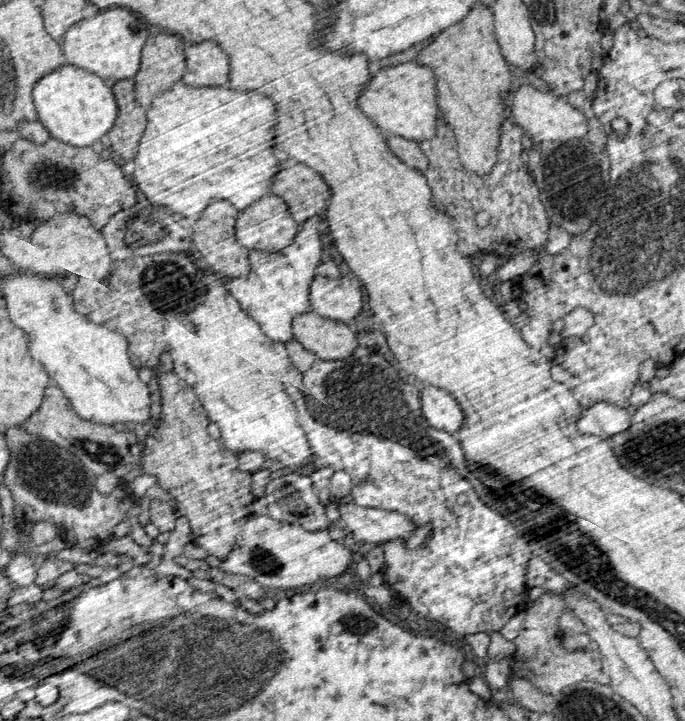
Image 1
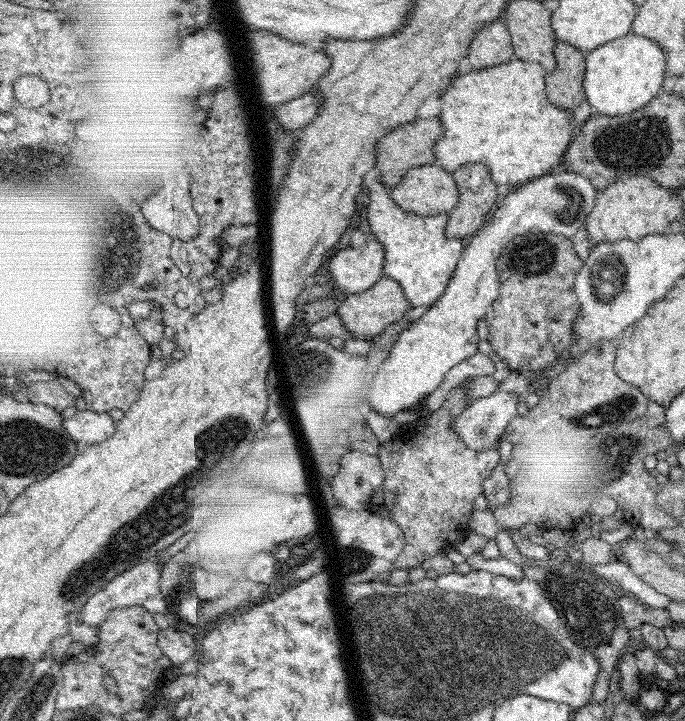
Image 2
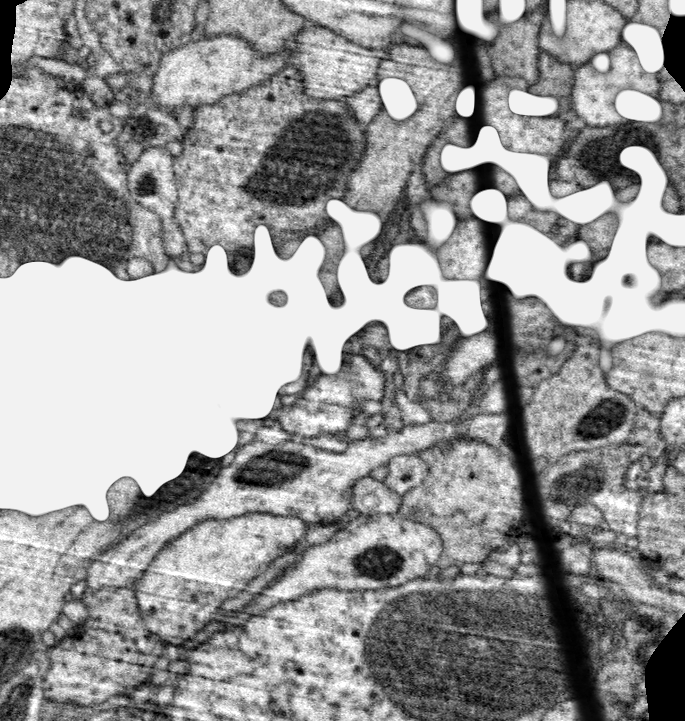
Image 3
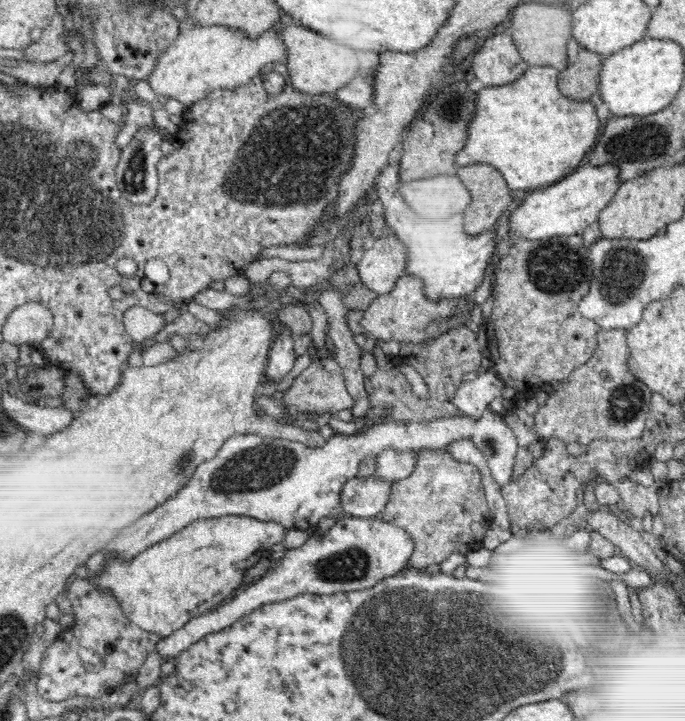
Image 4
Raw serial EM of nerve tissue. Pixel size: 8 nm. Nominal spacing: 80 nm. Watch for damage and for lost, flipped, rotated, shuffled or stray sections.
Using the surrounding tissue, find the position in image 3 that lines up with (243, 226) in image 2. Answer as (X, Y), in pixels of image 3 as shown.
(234, 244)

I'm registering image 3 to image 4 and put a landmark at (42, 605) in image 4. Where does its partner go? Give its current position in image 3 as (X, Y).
(47, 604)

